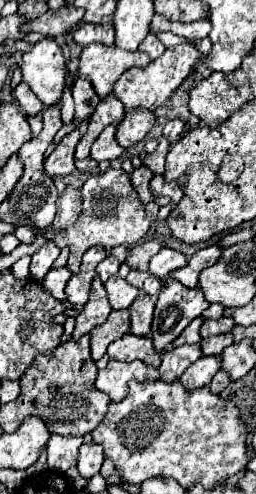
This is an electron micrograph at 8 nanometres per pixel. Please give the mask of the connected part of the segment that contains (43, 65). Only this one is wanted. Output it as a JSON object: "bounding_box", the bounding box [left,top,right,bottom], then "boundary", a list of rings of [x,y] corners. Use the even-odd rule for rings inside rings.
{"bounding_box":[22,38,64,104],"boundary":[[[52,38],[38,40],[30,52],[22,54],[22,80],[32,86],[34,94],[46,104],[58,104],[64,90],[64,56]]]}

